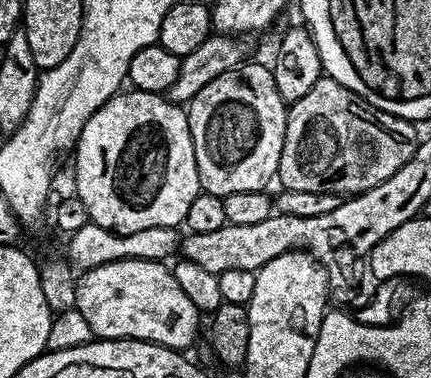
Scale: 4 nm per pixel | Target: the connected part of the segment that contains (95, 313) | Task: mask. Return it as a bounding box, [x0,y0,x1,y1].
[77,258,203,351]

